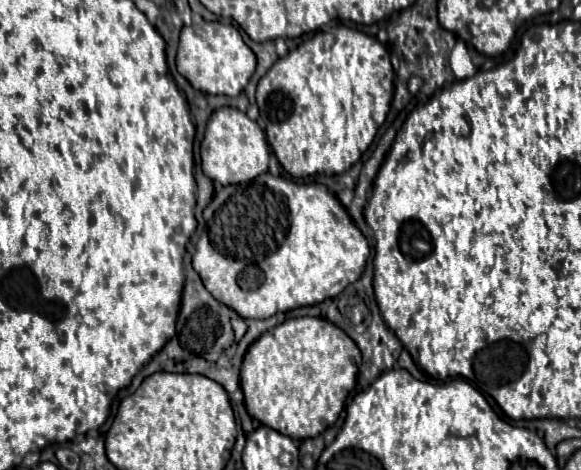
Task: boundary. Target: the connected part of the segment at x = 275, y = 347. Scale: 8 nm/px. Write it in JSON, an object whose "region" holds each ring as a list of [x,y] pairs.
{"region":[[[295,317],[277,325],[275,329],[261,335],[245,353],[241,365],[241,389],[245,393],[245,405],[251,417],[259,419],[263,425],[289,435],[291,439],[307,439],[321,435],[329,425],[333,425],[345,405],[349,391],[355,387],[357,377],[357,357],[361,357],[359,347],[341,331],[337,325],[323,317]]]}

